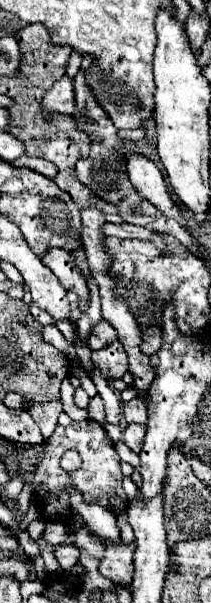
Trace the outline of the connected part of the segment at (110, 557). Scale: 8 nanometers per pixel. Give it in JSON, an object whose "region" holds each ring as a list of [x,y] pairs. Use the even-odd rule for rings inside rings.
{"region":[[[91,533],[91,535],[105,545],[105,555],[101,557],[99,571],[105,577],[109,577],[113,583],[123,585],[123,587],[129,587],[129,579],[133,577],[133,551],[135,551],[135,541],[125,543],[123,539],[111,541],[111,539],[97,537],[95,533]]]}

